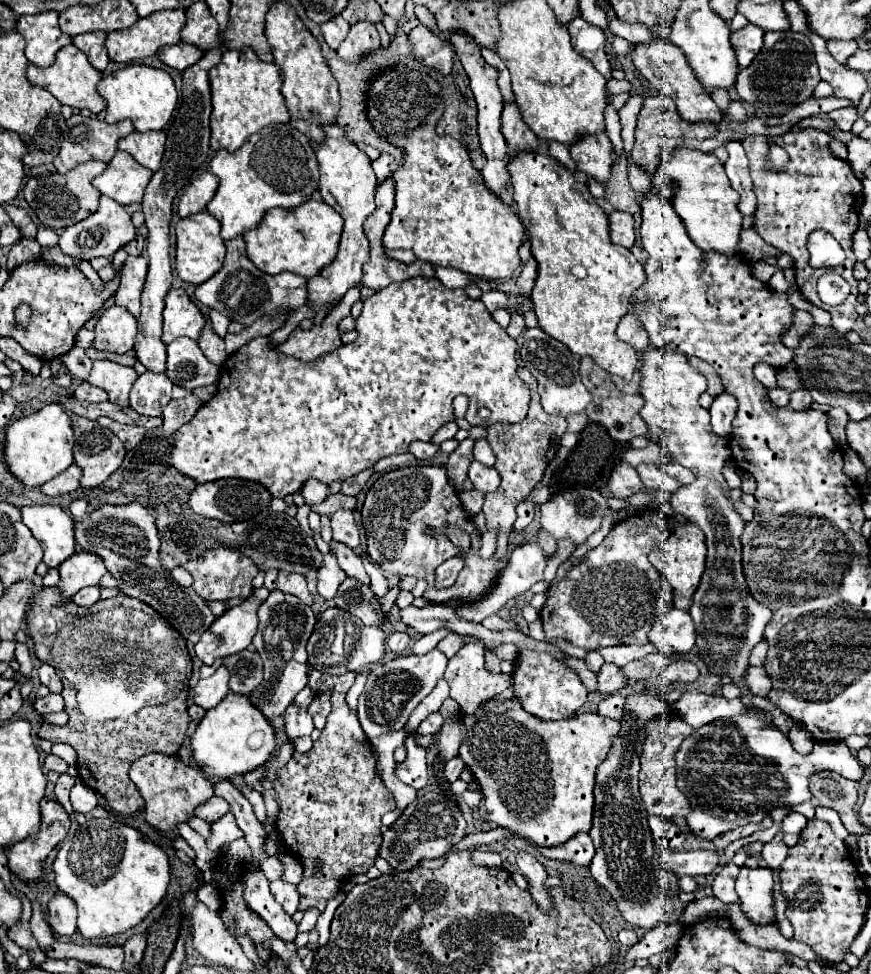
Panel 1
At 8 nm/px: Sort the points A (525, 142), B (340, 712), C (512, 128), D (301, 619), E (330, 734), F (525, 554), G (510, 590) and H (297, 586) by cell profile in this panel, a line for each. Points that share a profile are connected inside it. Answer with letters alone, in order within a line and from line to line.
A C
B E
D
F G
H

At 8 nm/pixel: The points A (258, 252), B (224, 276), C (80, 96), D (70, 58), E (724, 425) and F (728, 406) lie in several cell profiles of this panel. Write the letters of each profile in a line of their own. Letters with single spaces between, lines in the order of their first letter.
A
B
C D
E F

